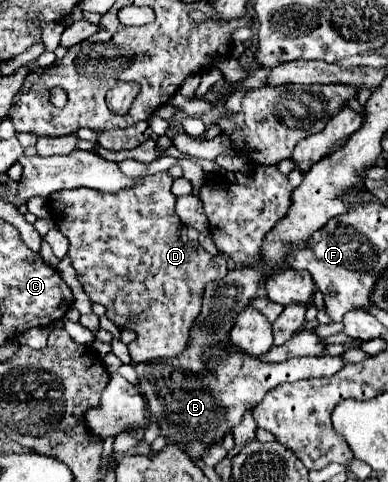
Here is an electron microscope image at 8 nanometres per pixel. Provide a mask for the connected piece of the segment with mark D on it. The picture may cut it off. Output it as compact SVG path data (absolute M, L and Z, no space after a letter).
M156 173L150 177L140 177L138 183L134 183L134 187L126 189L126 191L118 191L118 193L102 193L102 191L94 191L94 189L86 189L86 187L78 187L78 189L70 189L70 191L56 191L54 195L50 195L48 203L50 203L50 213L52 219L56 221L58 229L68 237L68 255L72 259L72 267L78 271L78 279L82 281L86 293L90 295L90 299L94 303L100 303L106 307L106 317L120 329L132 329L138 337L128 345L130 349L130 357L134 363L144 363L144 361L152 361L158 357L174 357L178 353L182 353L188 345L190 339L190 329L194 325L196 315L202 309L202 291L206 287L206 283L214 281L214 279L222 279L228 273L228 263L224 255L210 255L198 241L190 241L186 235L186 225L178 219L178 215L174 213L174 195L170 191L172 187L172 179L168 173Z

